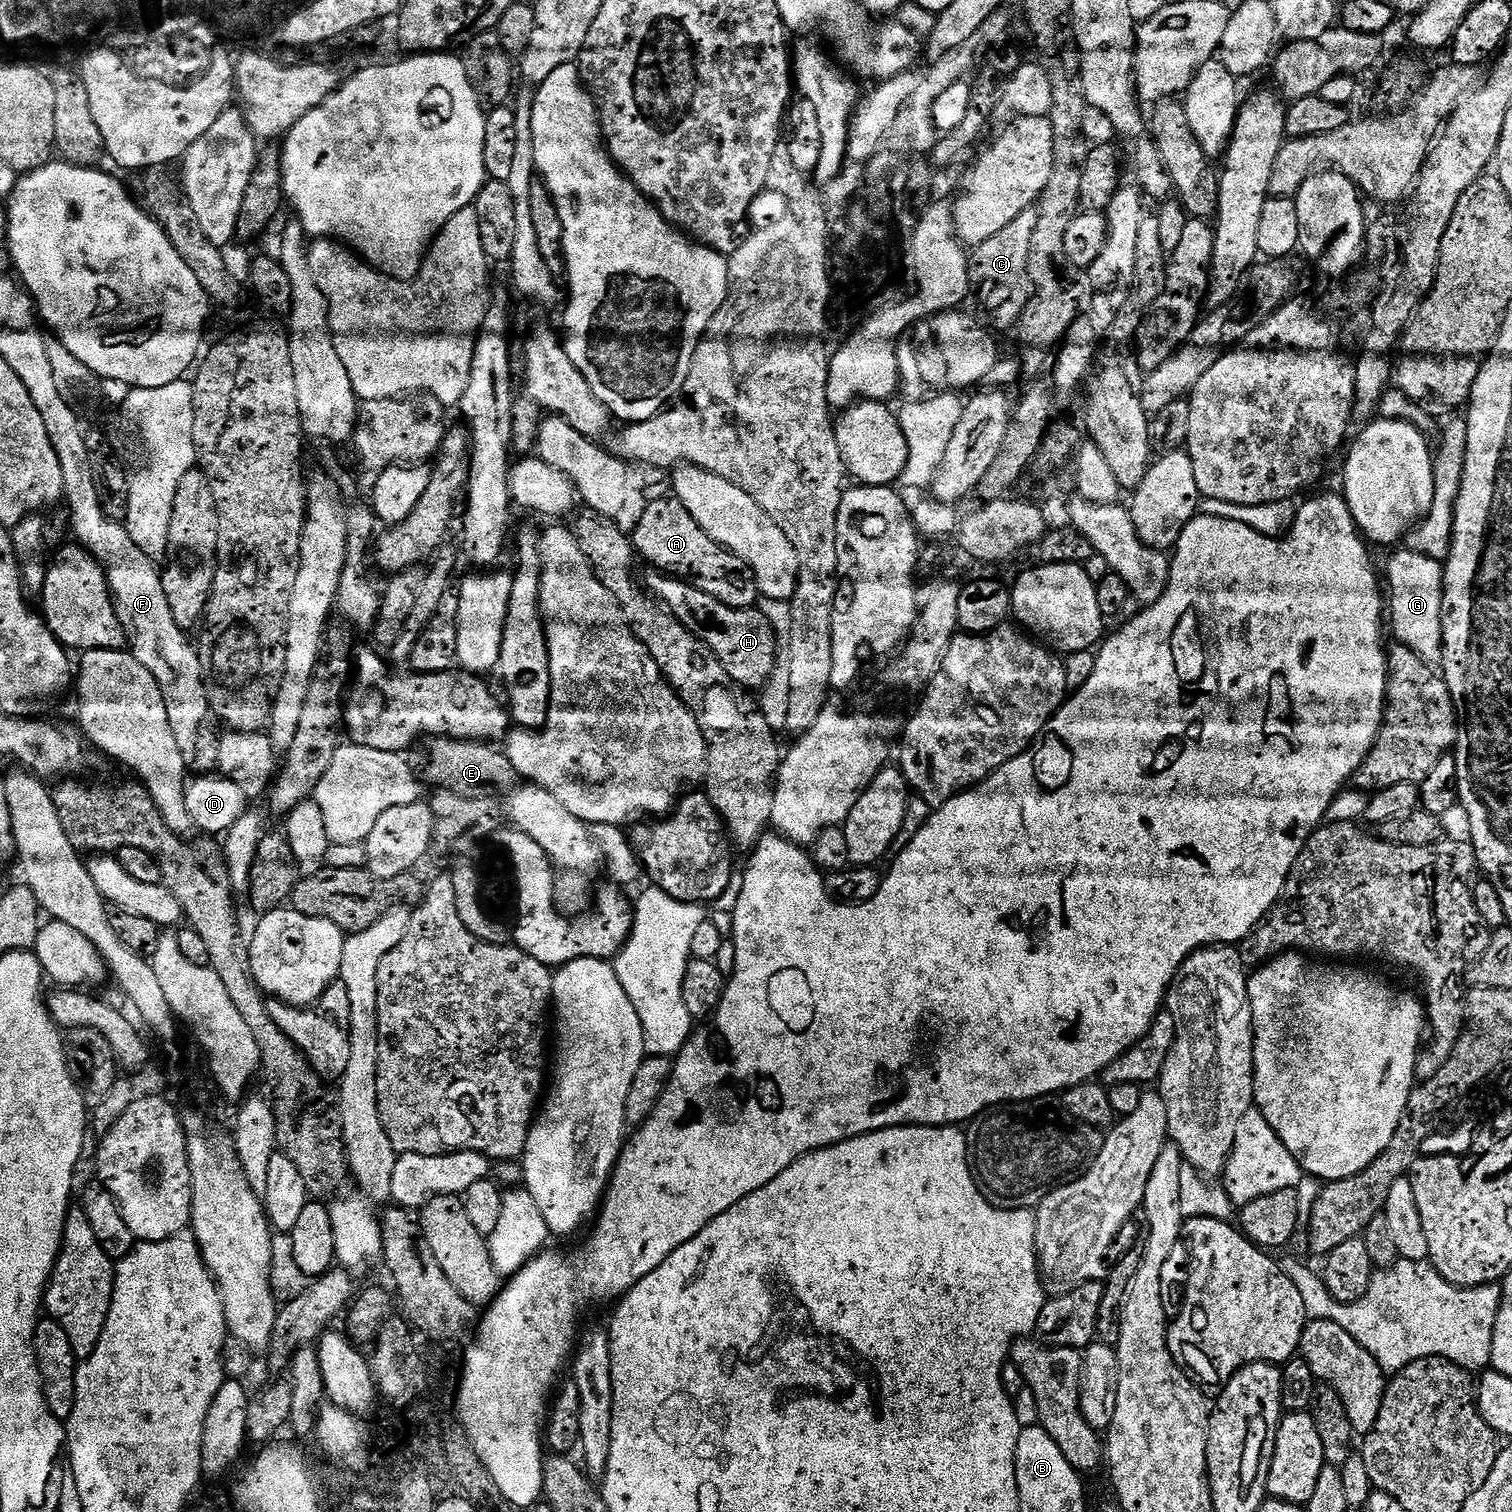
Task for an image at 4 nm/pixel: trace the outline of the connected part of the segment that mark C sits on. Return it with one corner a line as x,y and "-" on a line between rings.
1036,208
1022,210
1006,230
994,234
987,242
975,245
970,256
968,282
973,293
980,295
980,304
984,312
1000,328
1011,329
1019,320
1032,290
1030,274
1030,241
1038,227

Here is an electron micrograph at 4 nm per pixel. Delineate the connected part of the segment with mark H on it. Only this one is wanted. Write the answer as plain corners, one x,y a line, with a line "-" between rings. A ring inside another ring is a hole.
648,570
642,584
655,599
659,600
669,612
694,634
722,662
726,674
735,684
745,690
760,690
774,670
777,655
777,640
770,622
756,606
750,608
731,608
687,584
684,580
667,575
659,570

